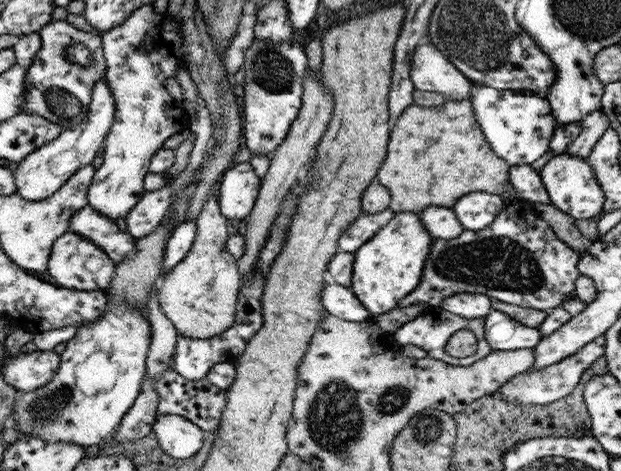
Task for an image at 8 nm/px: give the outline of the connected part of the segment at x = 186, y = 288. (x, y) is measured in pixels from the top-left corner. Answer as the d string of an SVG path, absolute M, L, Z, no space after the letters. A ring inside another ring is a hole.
M218 185L212 188L202 211L196 219L197 234L186 257L177 263L160 280L160 309L174 324L179 336L208 340L221 335L230 328L236 319L236 301L241 293L240 274L234 267L233 255L228 253L226 244L230 233L230 221L222 215L217 193Z

